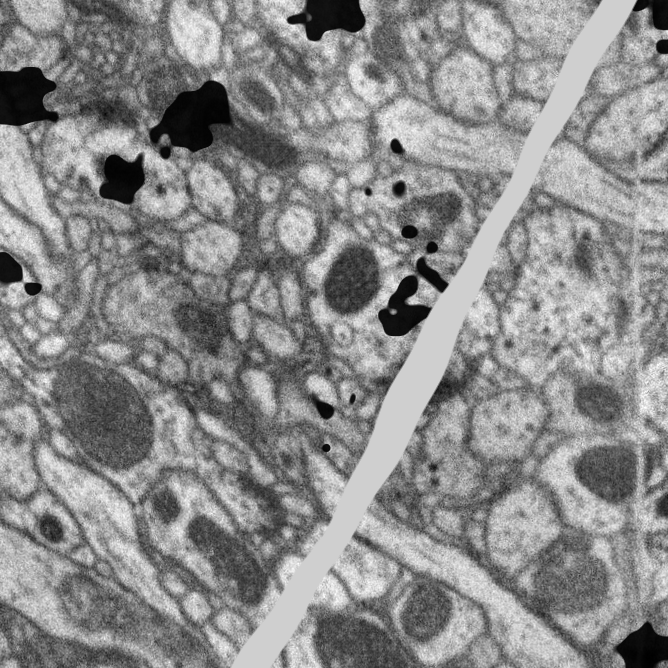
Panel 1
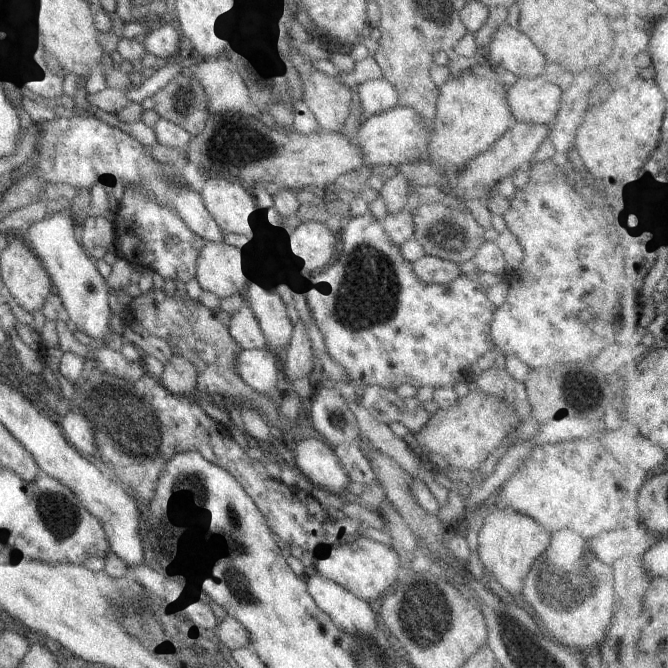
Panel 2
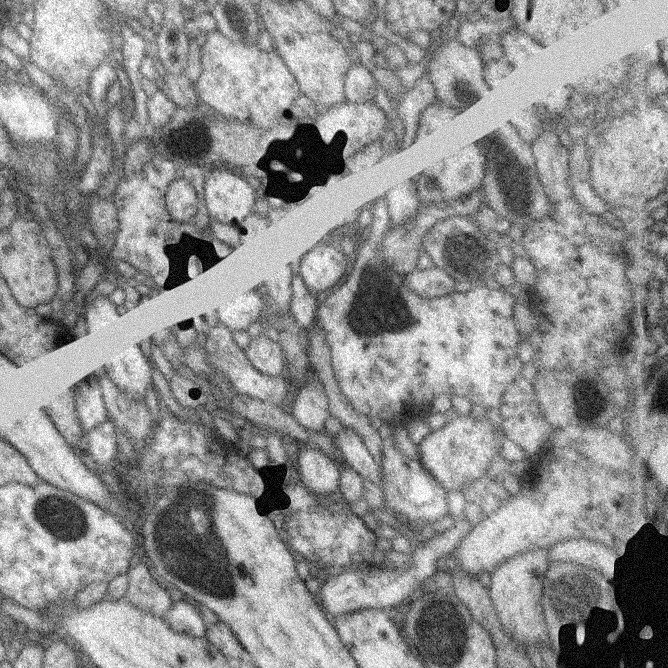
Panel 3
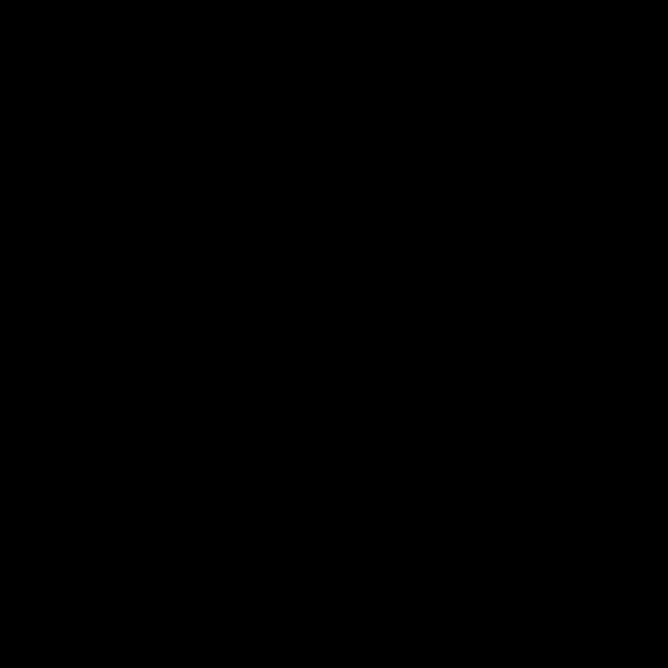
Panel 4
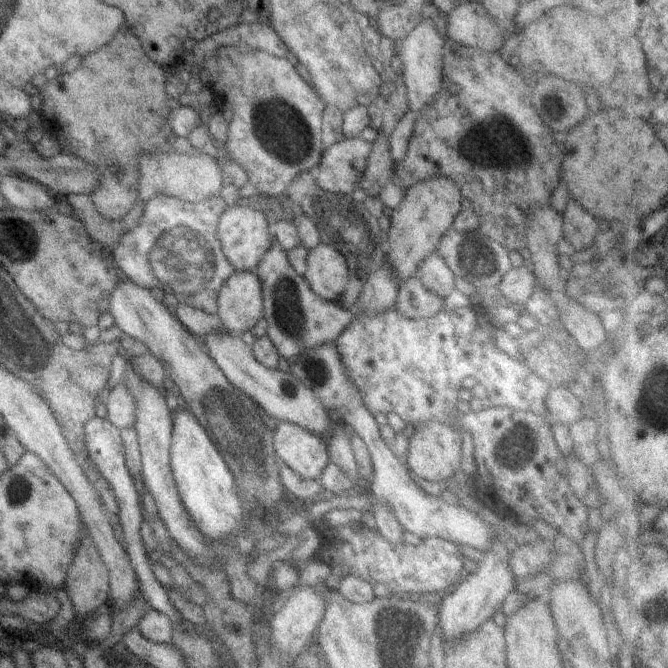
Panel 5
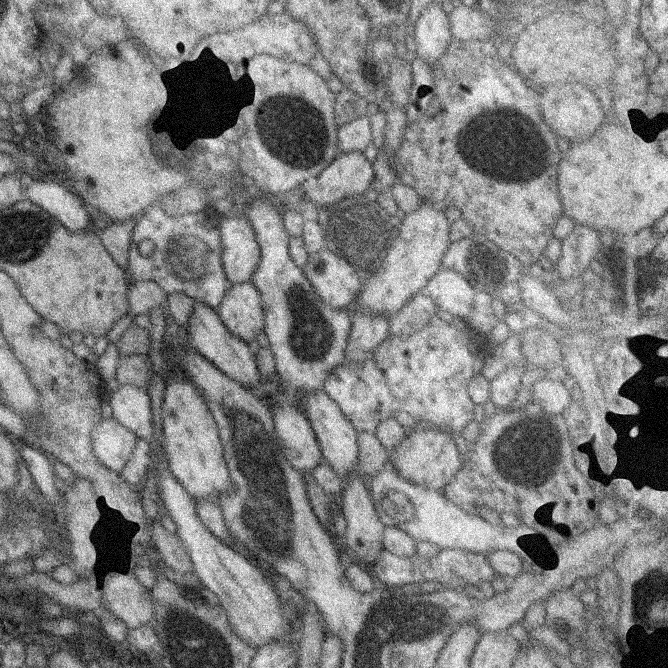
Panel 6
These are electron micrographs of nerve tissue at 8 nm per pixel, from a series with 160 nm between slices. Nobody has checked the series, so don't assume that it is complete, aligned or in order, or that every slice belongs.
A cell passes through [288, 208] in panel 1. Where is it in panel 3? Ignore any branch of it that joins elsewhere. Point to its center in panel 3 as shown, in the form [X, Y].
[321, 268]

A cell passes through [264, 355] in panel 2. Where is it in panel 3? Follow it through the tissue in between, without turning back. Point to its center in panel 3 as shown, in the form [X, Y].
[230, 361]

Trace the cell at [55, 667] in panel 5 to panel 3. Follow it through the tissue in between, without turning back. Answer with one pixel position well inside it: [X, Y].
[26, 665]

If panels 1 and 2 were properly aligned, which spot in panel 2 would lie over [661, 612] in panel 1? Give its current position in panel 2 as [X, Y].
[652, 607]

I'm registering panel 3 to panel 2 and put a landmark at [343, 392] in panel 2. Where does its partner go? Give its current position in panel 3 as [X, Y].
[351, 408]

